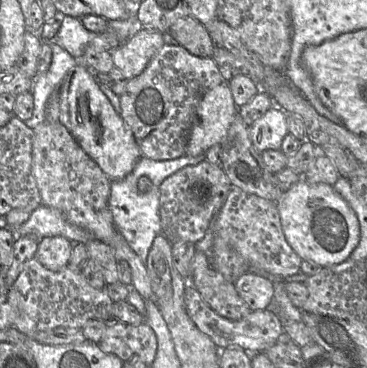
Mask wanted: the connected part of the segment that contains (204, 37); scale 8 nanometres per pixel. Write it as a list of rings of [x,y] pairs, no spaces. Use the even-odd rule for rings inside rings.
[[[193,16],[180,18],[169,28],[168,32],[192,55],[212,57],[214,43],[205,26]]]

